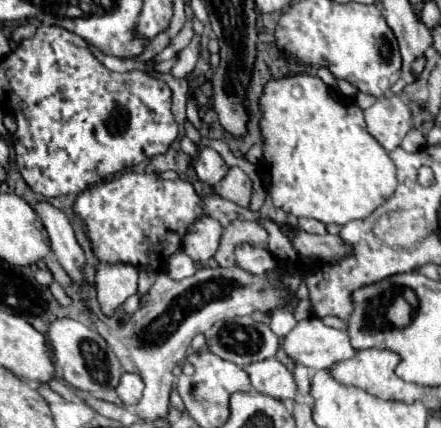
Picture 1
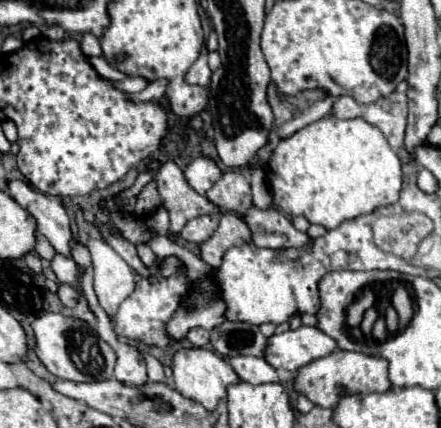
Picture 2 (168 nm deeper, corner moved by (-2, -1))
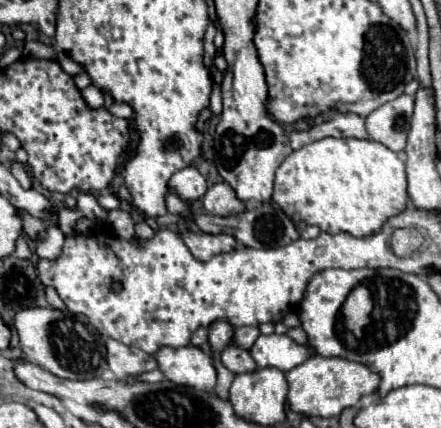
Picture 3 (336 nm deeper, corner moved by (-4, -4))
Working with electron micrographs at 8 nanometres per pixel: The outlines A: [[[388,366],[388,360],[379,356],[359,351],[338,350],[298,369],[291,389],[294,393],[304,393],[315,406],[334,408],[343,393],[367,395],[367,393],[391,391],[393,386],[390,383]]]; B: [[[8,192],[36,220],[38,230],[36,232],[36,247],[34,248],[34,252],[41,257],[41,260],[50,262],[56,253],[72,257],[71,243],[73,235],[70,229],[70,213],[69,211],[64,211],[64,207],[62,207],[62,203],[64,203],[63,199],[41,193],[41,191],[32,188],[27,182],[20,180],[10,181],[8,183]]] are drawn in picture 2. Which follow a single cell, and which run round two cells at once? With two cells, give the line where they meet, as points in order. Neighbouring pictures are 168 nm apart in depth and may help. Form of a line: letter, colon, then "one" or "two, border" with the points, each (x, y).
A: one
B: two, border (37, 232), (48, 241), (56, 252)

